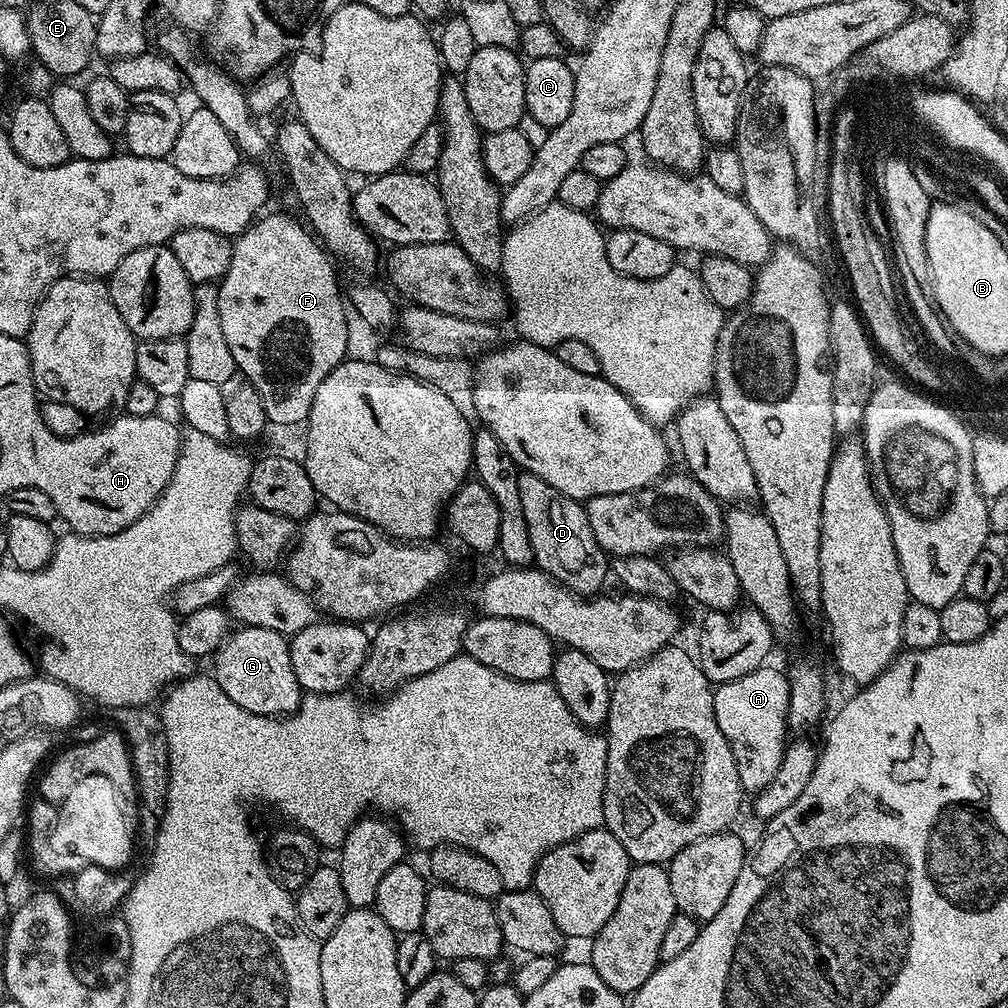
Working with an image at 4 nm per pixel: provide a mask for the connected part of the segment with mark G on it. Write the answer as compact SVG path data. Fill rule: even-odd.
M240 626L237 629L214 653L214 679L218 686L222 686L230 702L238 702L238 706L250 710L250 714L277 718L291 716L300 707L302 689L290 662L288 640L282 634L265 628Z

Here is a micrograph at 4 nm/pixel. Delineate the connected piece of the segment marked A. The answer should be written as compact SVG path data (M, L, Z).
M765 666L734 682L719 685L712 697L718 730L722 730L722 734L726 734L726 742L730 742L740 784L745 793L763 792L774 774L778 774L778 766L782 766L784 749L790 739L790 686L787 675L781 669L779 672L776 668Z

